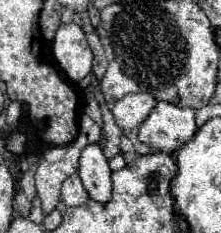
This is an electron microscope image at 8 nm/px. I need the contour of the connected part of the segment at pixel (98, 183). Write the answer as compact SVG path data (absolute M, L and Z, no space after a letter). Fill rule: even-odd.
M91 143L79 157L79 177L91 199L107 203L111 199L111 169L99 143Z

